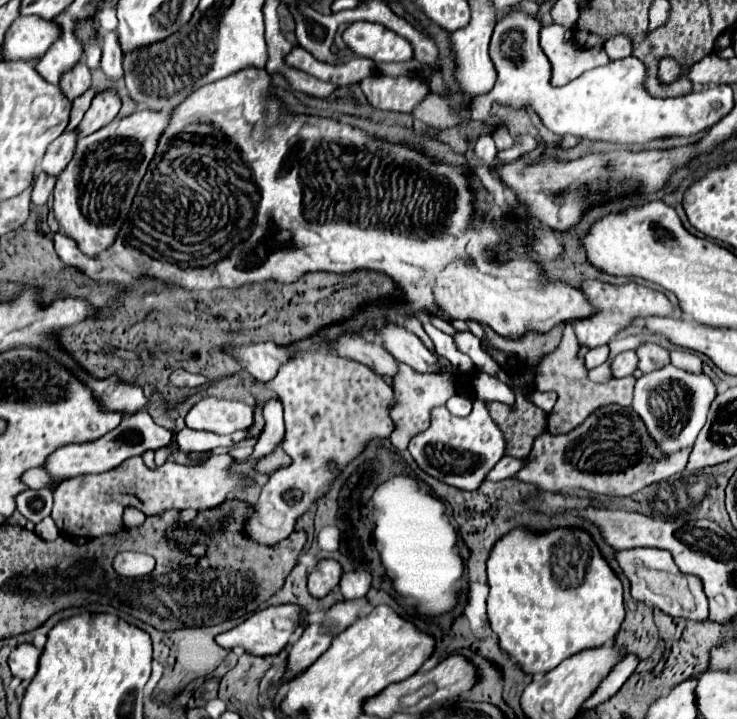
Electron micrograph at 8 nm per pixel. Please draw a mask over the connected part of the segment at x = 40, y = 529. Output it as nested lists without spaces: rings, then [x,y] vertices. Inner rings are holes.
[[[51,516],[44,518],[40,523],[35,525],[34,532],[42,539],[48,541],[55,540],[60,536],[59,530]]]

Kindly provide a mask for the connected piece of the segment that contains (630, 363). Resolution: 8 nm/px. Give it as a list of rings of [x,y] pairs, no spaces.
[[[626,350],[626,352],[618,354],[618,356],[614,358],[614,362],[612,362],[612,374],[614,374],[614,378],[630,376],[636,368],[638,368],[636,350]]]

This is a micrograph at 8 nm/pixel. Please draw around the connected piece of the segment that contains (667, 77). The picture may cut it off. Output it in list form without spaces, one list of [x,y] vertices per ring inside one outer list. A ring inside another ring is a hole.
[[[662,58],[660,60],[660,72],[658,72],[658,76],[660,76],[662,82],[672,82],[672,80],[676,80],[676,76],[678,76],[680,70],[682,70],[682,66],[676,66],[676,62],[672,58]]]

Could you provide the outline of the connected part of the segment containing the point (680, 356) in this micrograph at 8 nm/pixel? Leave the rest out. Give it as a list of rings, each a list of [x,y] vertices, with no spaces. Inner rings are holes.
[[[672,348],[670,350],[670,360],[678,368],[684,368],[684,370],[690,370],[690,372],[700,372],[702,370],[702,360],[694,352],[684,350],[684,348]]]

